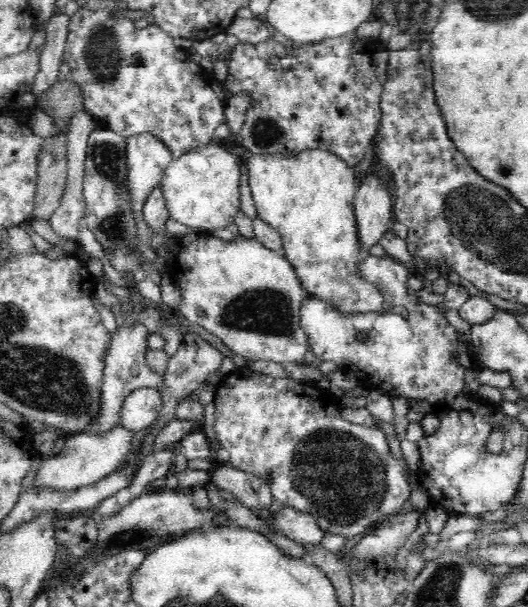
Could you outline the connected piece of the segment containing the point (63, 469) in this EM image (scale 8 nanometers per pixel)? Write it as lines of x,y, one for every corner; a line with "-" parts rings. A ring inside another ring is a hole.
113,427
105,435
95,433
81,433
67,439
63,451
59,455
53,455
53,459
45,459
45,463
39,467
35,487
53,487
53,489
75,489
99,483
113,471
121,469
121,463
131,461
131,447
133,447
135,433
125,427

